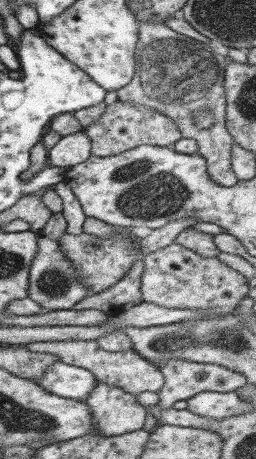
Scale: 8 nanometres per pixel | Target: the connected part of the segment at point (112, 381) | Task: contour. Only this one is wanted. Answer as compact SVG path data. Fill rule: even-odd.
M94 339L92 340L63 340L52 342L30 342L22 344L24 349L37 353L50 353L58 356L58 361L70 366L78 366L88 372L98 380L98 383L114 385L122 391L130 394L140 394L140 392L155 392L161 390L164 384L162 373L156 365L148 362L139 354L136 354L132 348L125 351L106 352L102 350Z

